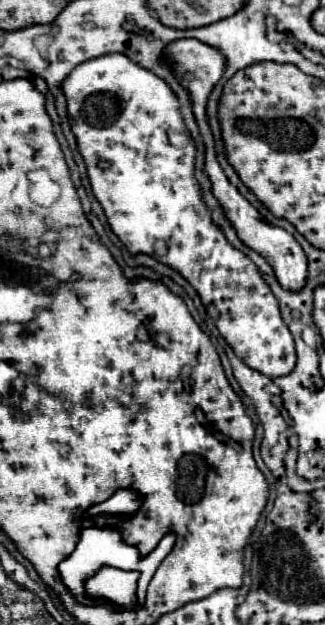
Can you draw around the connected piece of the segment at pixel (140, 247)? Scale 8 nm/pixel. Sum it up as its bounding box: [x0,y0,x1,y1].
[62,53,296,377]

